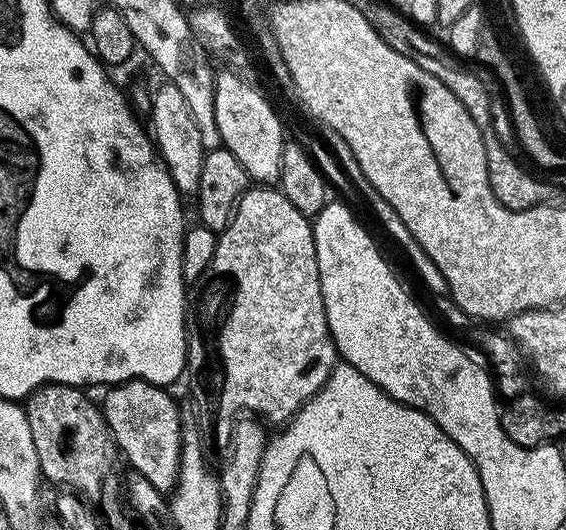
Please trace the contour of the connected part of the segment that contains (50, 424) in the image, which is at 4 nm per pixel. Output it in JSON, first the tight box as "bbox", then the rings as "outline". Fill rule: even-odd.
{"bbox":[23,385,119,501],"outline":[[[40,385],[34,393],[24,398],[23,408],[31,427],[31,440],[35,443],[35,455],[39,455],[41,476],[46,482],[54,481],[62,490],[80,494],[85,501],[109,501],[119,493],[117,459],[119,450],[98,402],[88,397],[84,388],[75,385]]]}

